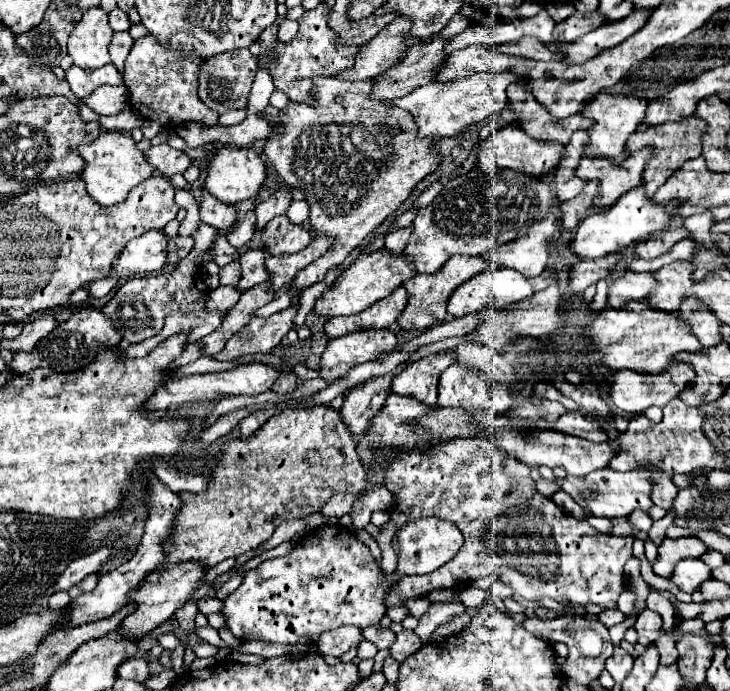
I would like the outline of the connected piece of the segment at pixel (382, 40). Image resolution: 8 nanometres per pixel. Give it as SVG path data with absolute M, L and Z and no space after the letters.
M393 19L373 41L365 43L359 47L359 53L355 57L353 67L337 71L337 79L347 79L347 81L365 81L377 77L393 59L399 59L405 53L405 37L401 31L409 27L409 19Z

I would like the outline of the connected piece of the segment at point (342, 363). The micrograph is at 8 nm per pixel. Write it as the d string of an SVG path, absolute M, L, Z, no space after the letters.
M387 329L377 331L355 331L341 339L331 339L321 355L321 377L335 381L359 363L375 361L381 353L393 351L397 337Z

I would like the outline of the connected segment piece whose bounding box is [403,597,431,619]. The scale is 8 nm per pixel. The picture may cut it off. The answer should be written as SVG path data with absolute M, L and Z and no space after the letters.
M421 597L421 599L409 599L407 603L403 603L407 609L409 609L409 613L411 615L415 615L417 619L431 607L431 601L429 599L425 599L425 597Z

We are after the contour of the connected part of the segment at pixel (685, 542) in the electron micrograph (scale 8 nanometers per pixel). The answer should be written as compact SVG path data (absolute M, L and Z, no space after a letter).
M677 537L677 539L665 539L659 545L659 555L657 561L653 563L653 573L659 577L671 577L675 565L681 559L687 557L701 557L707 551L705 543L697 537Z

